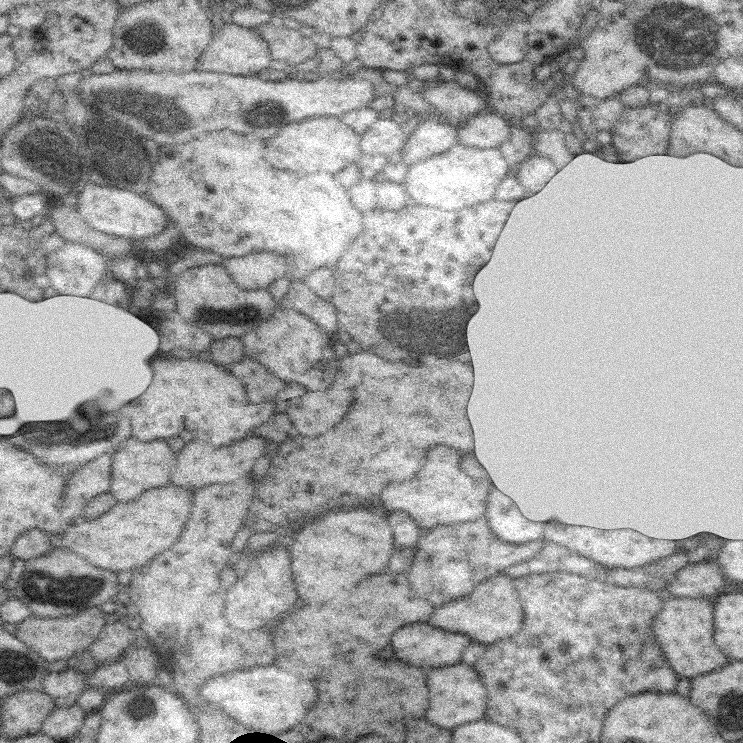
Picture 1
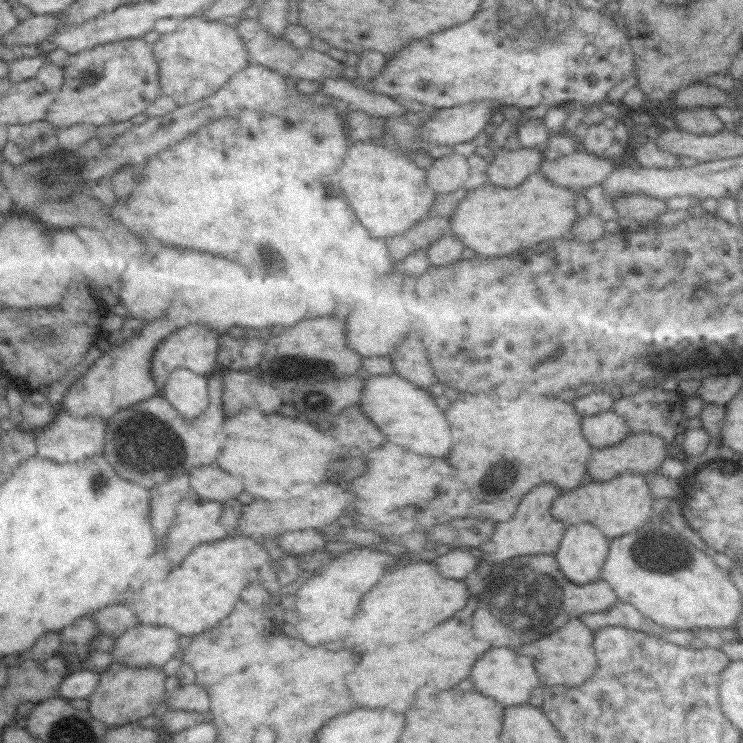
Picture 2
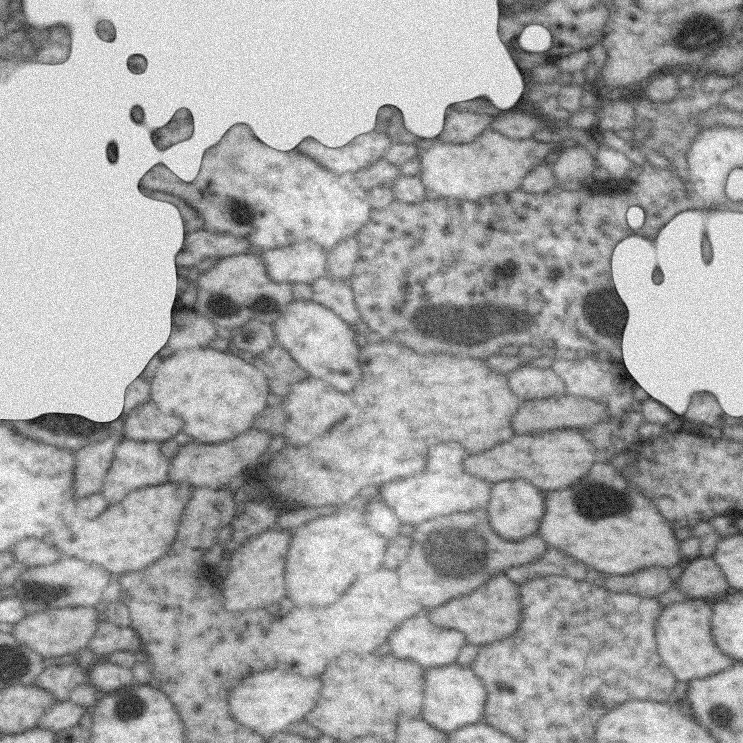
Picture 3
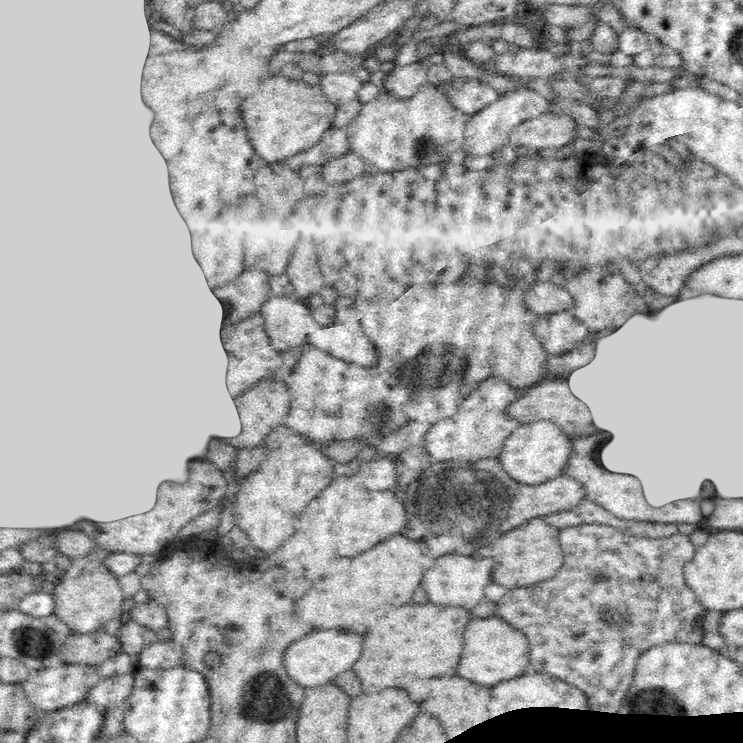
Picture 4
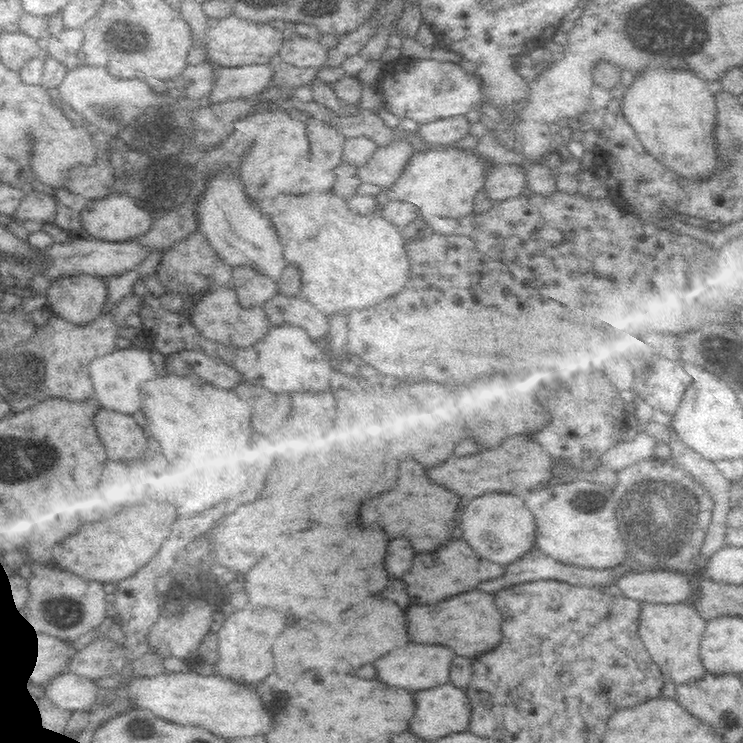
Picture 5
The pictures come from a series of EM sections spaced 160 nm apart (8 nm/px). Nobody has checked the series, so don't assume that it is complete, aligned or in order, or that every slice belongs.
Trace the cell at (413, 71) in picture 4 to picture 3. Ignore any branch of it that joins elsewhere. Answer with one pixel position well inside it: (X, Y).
(460, 127)

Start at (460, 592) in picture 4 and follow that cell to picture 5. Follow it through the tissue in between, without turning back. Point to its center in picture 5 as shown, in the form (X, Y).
(417, 667)

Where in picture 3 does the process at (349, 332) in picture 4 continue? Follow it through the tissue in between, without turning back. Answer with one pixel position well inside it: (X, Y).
(318, 340)

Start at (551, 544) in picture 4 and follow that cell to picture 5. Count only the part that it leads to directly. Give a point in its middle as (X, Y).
(470, 625)

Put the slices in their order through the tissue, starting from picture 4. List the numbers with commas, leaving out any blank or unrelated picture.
4, 2, 3, 1, 5

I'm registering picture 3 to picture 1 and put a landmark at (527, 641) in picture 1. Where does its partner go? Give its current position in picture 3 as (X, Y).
(512, 645)

